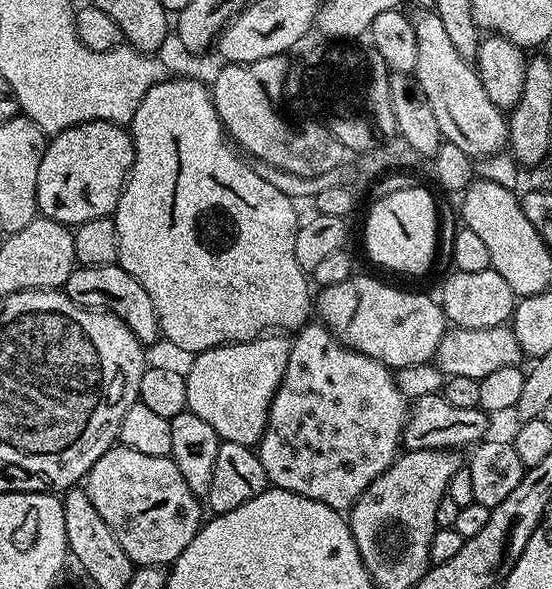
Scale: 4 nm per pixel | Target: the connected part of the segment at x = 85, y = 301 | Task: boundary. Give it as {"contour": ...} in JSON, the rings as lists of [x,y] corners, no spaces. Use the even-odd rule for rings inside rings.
{"contour":[[[118,264],[109,266],[89,266],[88,268],[76,266],[73,274],[69,274],[65,285],[67,297],[73,302],[77,302],[83,308],[94,308],[104,312],[112,312],[144,346],[151,346],[156,339],[160,339],[159,323],[157,322],[157,310],[153,310],[153,301],[149,294],[145,294],[145,286],[137,282]]]}

